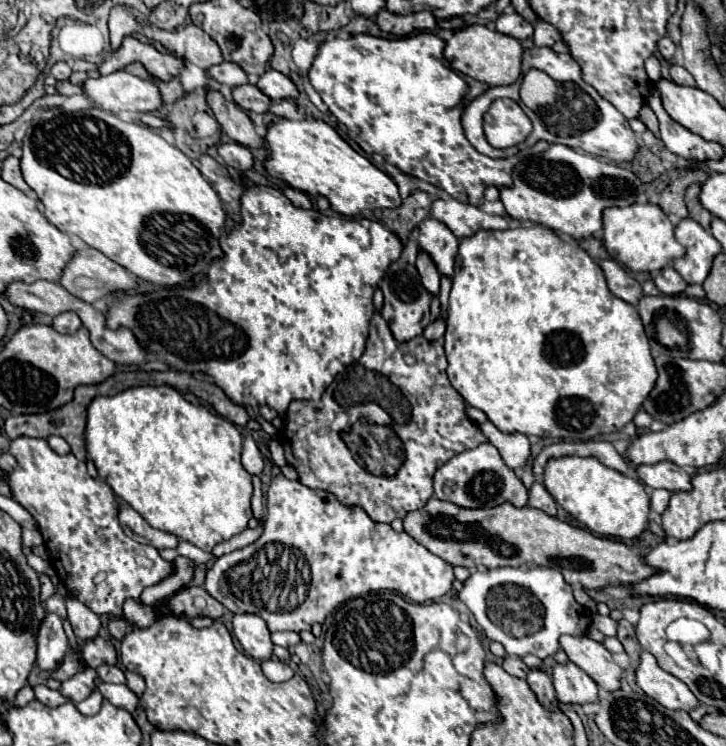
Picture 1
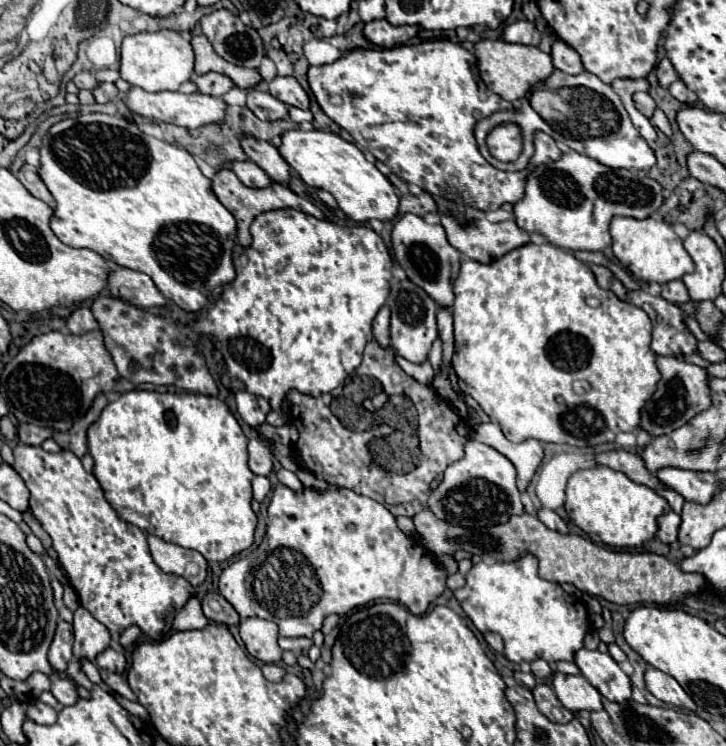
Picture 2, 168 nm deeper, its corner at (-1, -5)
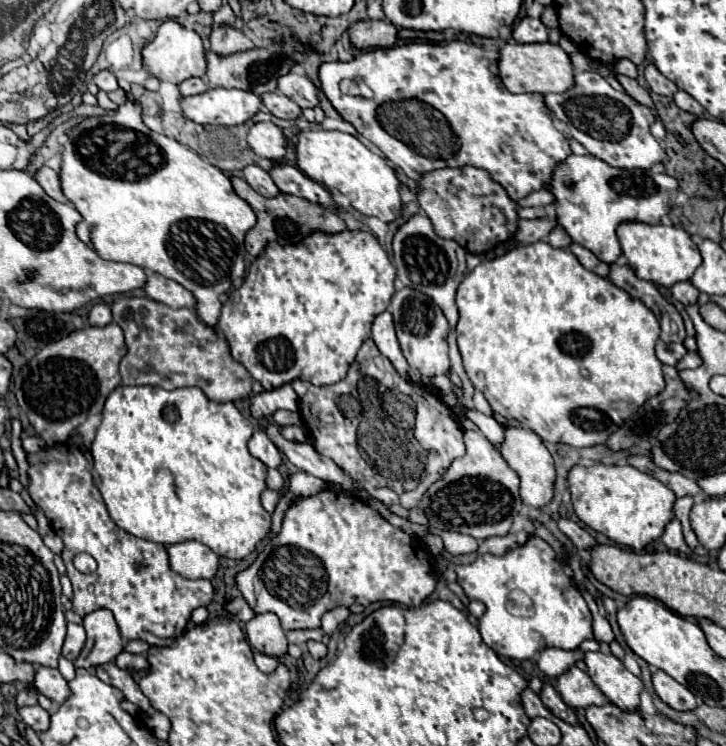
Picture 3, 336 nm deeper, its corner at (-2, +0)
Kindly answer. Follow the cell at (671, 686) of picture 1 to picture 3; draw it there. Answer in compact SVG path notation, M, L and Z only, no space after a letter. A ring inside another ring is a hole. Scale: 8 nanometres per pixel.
M658 669L658 671L652 673L652 681L654 681L656 695L666 705L670 705L672 709L676 709L676 711L692 711L696 707L694 695L684 685L680 685L676 679L672 679L668 673Z

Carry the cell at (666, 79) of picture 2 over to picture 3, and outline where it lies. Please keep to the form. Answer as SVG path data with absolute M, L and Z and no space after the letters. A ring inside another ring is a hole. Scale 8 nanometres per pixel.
M652 63L644 69L644 77L646 77L646 81L648 81L650 89L652 89L654 93L658 93L658 95L672 97L672 95L678 91L678 87L676 87L670 79L662 77L662 73L658 73L656 65L652 65Z

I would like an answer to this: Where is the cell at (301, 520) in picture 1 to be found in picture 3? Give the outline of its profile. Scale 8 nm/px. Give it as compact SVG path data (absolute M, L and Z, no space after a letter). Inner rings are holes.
M324 489L312 497L296 499L288 507L280 535L266 543L246 571L238 573L236 583L256 613L276 613L282 629L290 631L320 627L322 615L338 605L350 607L352 603L370 605L374 601L394 601L406 607L418 607L434 591L436 575L422 541L416 539L414 543L410 535L390 525L386 519L382 521L374 509L356 497L344 491Z

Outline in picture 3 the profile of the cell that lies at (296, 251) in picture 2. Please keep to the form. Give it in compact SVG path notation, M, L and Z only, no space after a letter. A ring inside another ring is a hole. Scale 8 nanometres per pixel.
M346 231L346 233L338 233L334 237L326 237L324 233L314 233L314 237L306 237L306 241L302 245L286 245L284 247L278 243L270 243L266 247L266 251L250 265L250 271L248 271L242 287L230 295L228 303L224 303L222 315L220 315L220 331L230 341L232 357L236 361L240 361L242 365L246 365L250 375L256 381L260 381L266 389L276 389L280 385L294 381L294 379L304 379L304 381L310 381L314 385L332 385L334 381L342 381L342 377L346 377L346 371L358 353L358 347L362 345L362 341L366 341L366 337L370 337L372 321L376 319L376 315L386 311L390 297L394 293L394 277L396 277L396 269L392 267L386 251L366 231Z

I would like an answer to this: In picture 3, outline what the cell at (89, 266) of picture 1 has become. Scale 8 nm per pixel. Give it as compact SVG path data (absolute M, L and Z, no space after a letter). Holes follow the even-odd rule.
M148 273L150 281L146 281L146 295L154 301L160 301L160 303L166 303L168 307L188 307L188 309L194 309L196 307L196 299L194 295L184 289L180 283L172 281L172 279L166 279L158 273Z

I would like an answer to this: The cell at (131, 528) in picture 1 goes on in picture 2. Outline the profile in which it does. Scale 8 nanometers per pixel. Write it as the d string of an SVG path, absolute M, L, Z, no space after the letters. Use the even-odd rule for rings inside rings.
M147 534L147 542L151 548L151 556L161 570L183 576L195 588L203 584L207 576L207 560L201 554L197 554L195 550L185 550L177 544L165 542L153 534Z

